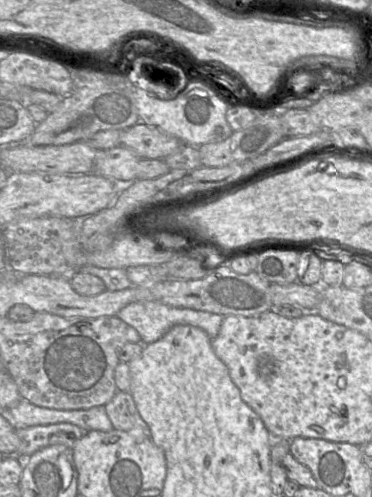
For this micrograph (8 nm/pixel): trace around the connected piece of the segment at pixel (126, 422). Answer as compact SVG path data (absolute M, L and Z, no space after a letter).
M117 391L104 407L114 429L143 432L146 436L150 436L149 426L140 416L130 392Z

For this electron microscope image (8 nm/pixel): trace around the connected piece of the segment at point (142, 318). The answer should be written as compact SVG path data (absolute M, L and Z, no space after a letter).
M159 301L132 302L116 316L137 330L143 345L159 340L177 324L199 327L214 339L224 319L221 314L172 307Z

